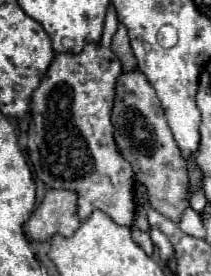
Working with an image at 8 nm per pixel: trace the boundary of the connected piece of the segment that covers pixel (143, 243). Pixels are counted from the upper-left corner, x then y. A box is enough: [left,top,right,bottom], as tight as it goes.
[131,214,153,256]

